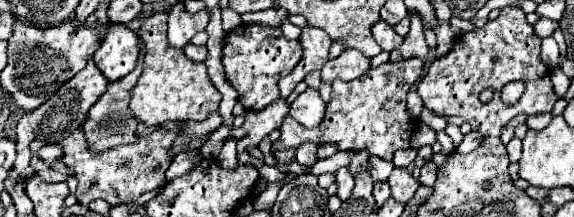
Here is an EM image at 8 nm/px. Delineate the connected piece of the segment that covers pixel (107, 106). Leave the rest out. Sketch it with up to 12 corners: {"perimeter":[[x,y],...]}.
{"perimeter":[[142,73],[108,85],[84,125],[92,149],[132,143],[130,89]]}

